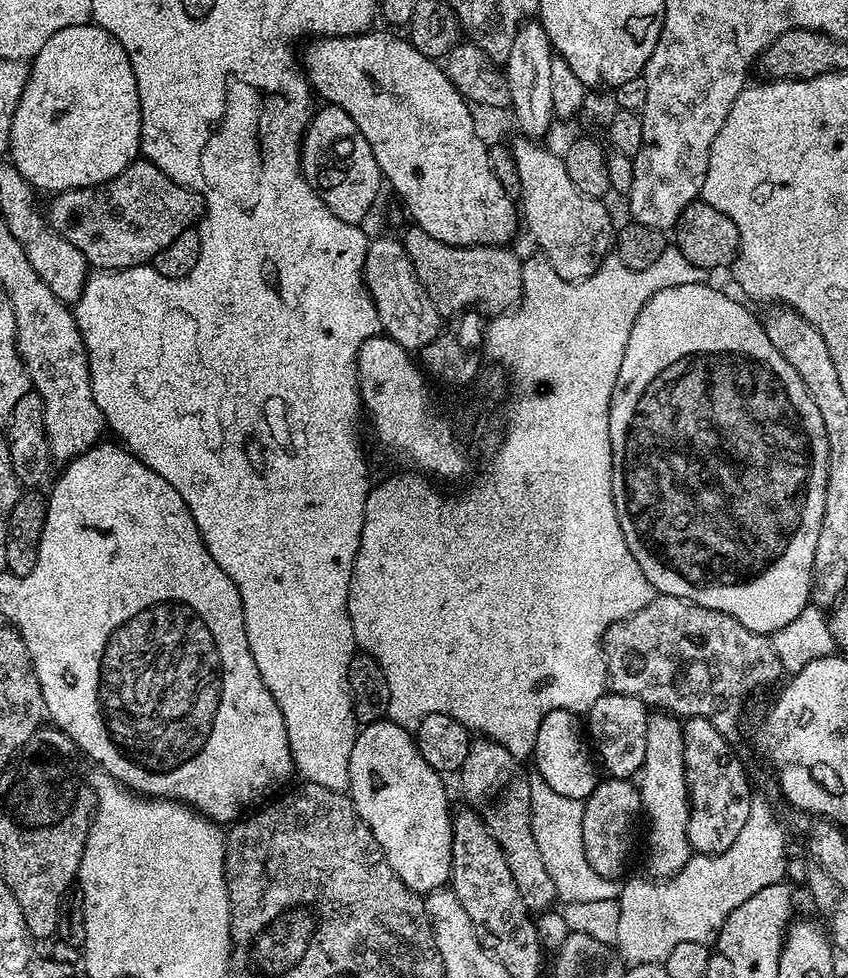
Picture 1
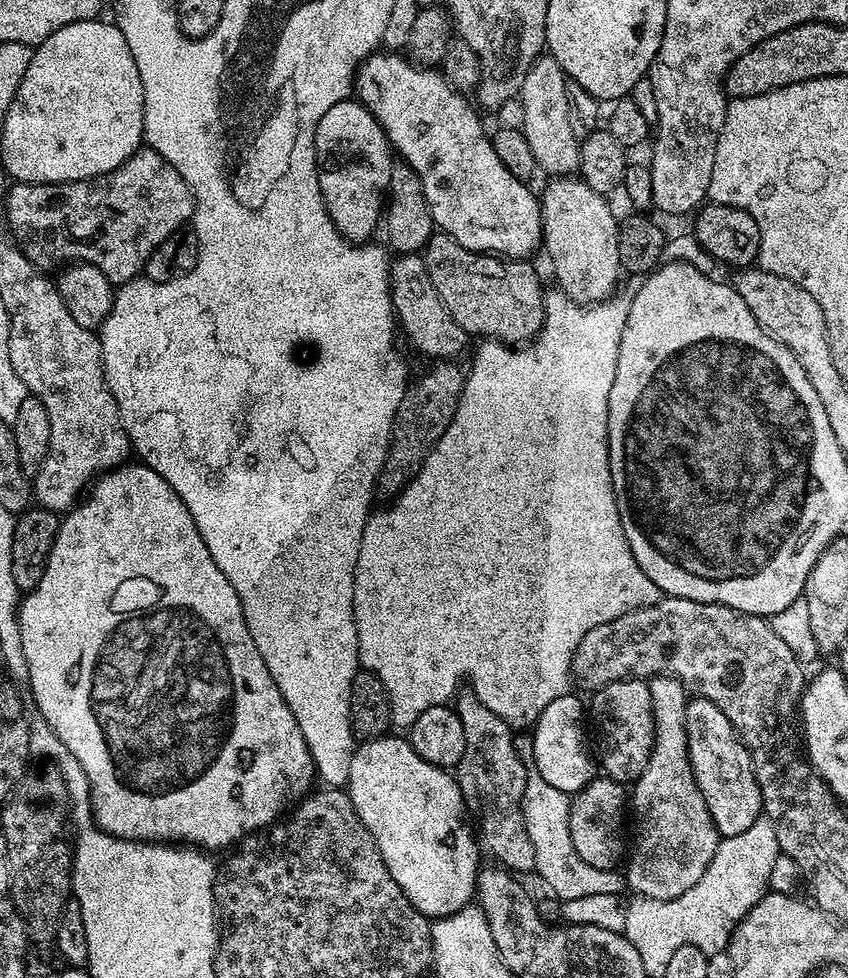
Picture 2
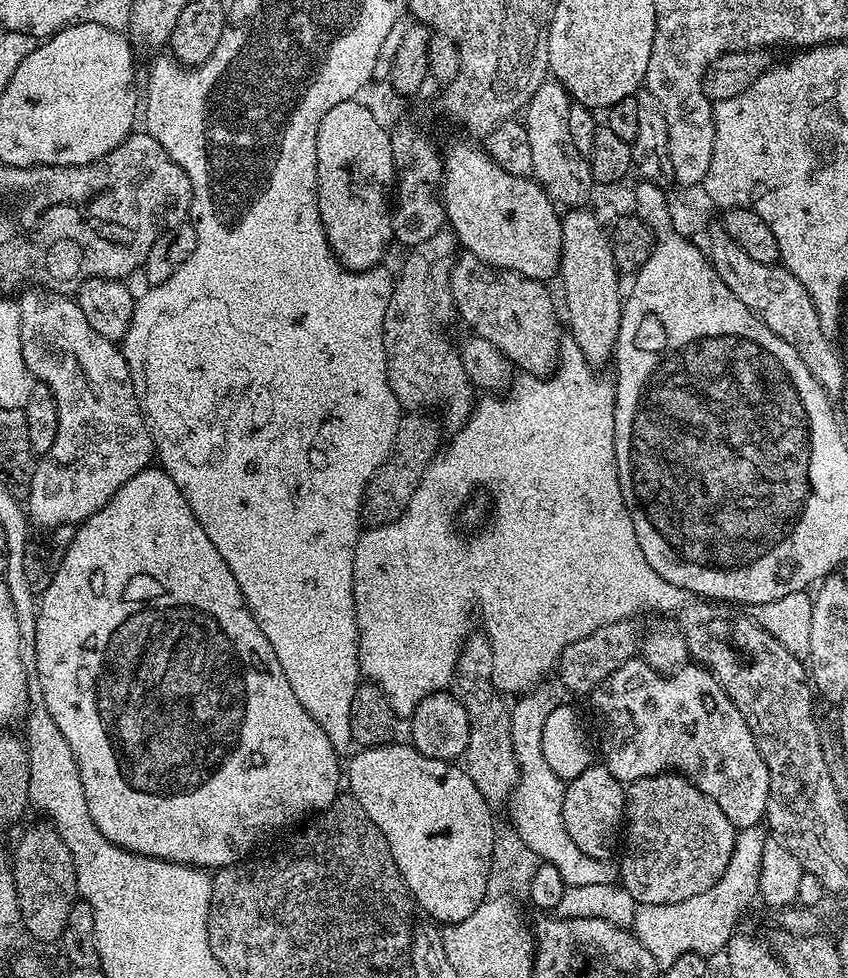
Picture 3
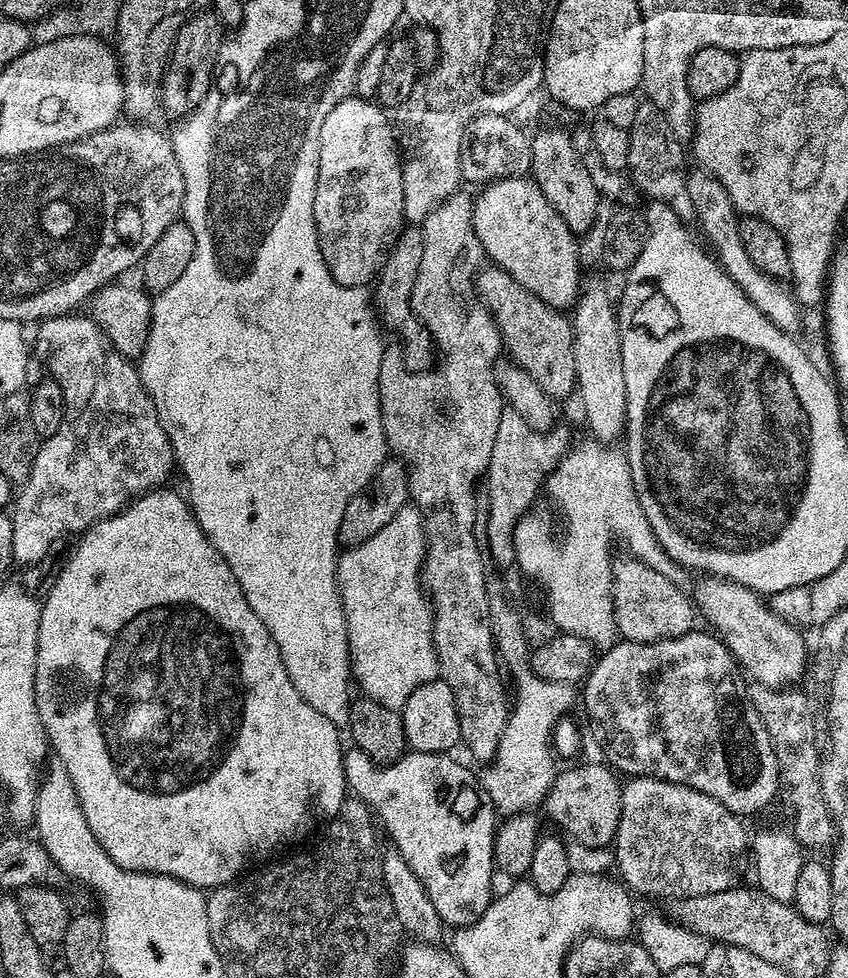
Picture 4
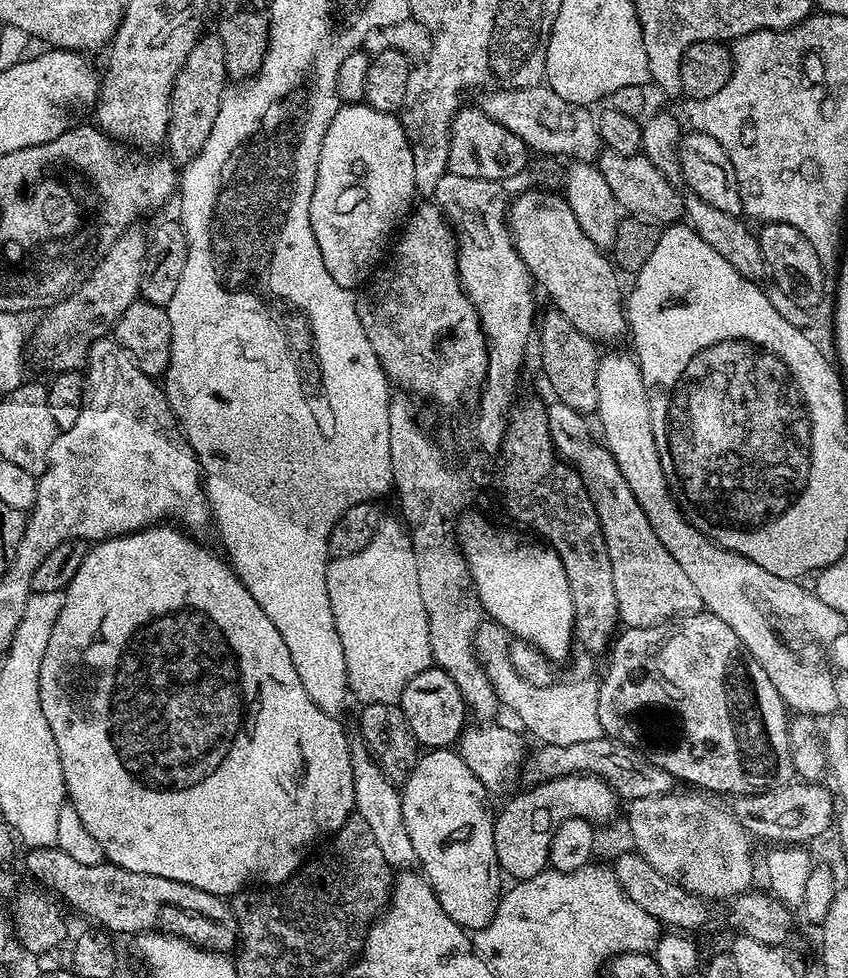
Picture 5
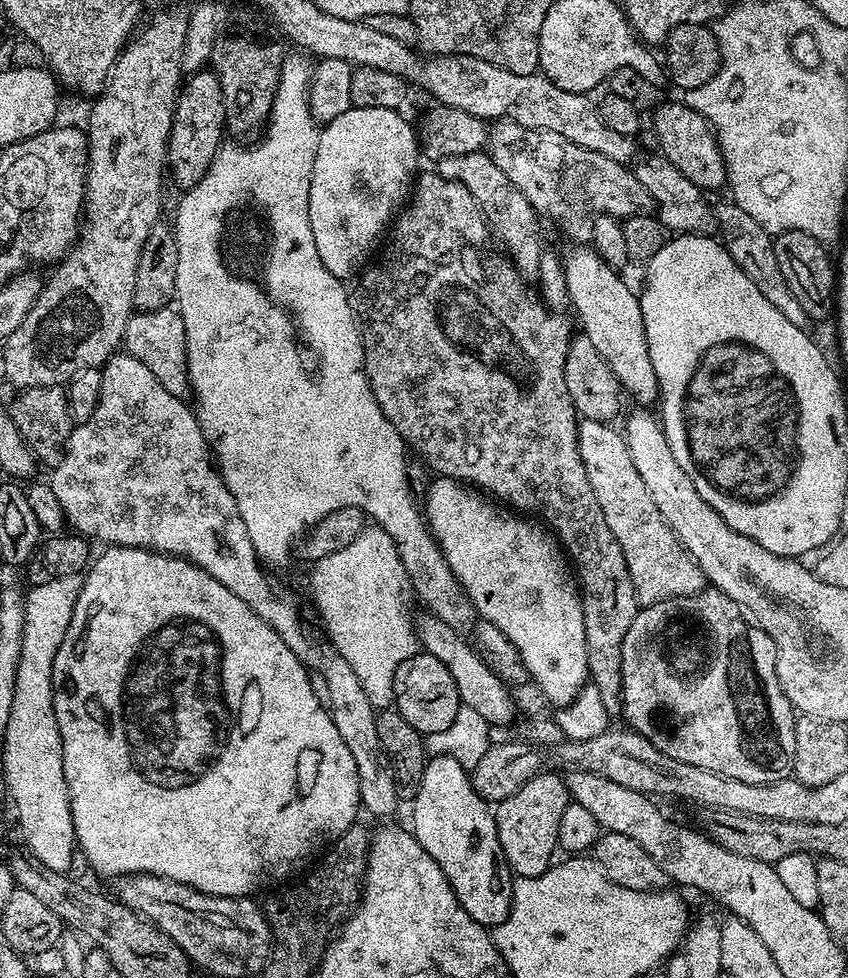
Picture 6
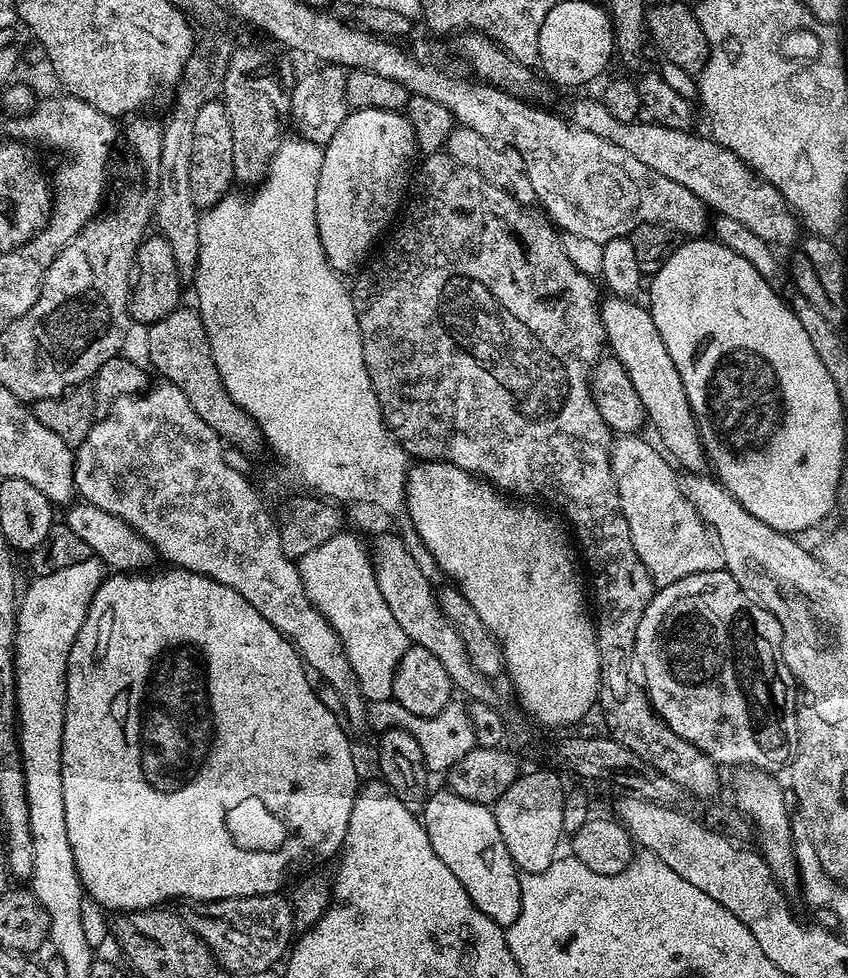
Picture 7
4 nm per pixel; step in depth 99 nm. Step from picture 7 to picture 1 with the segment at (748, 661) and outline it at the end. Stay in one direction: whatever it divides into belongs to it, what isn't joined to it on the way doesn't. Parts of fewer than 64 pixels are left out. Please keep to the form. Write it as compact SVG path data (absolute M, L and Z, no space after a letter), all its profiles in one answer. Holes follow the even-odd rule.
M605 691L594 706L586 713L586 736L598 757L598 764L613 780L626 780L635 777L643 766L643 752L646 746L649 705L643 704L637 696ZM693 716L683 721L685 738L685 780L688 783L689 810L688 840L691 851L706 856L717 856L725 852L734 838L738 838L746 818L750 818L750 802L754 795L752 784L748 781L748 772L742 761L736 757L737 749L729 744L718 730L704 716Z

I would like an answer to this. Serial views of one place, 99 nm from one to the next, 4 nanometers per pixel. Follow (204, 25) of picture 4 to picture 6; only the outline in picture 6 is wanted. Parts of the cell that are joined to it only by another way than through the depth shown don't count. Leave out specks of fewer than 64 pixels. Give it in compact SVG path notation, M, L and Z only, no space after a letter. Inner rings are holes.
M201 70L191 77L192 80L183 85L176 97L176 109L172 119L172 129L168 135L167 167L170 176L176 179L180 190L198 186L202 178L210 170L216 152L226 140L224 122L224 103L222 102L222 86L220 79L211 70Z

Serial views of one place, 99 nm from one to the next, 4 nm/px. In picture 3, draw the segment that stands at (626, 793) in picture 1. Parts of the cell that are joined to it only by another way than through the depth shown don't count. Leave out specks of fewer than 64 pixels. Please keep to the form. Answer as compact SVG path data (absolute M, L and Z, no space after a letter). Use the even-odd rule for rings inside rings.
M591 766L582 770L580 776L567 781L564 789L564 824L575 845L590 858L613 859L625 822L625 789L625 785L603 766Z

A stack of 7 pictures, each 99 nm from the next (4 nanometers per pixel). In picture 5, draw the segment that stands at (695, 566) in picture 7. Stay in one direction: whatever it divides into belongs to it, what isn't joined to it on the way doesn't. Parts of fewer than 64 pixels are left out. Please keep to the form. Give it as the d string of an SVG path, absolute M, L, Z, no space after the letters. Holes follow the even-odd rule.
M559 402L549 403L547 409L548 429L552 444L557 453L583 478L584 486L588 490L600 519L600 529L604 535L606 550L610 554L610 566L614 574L614 594L618 602L620 624L624 628L645 628L651 624L659 624L662 620L671 620L674 616L686 616L689 612L701 611L702 605L698 598L698 590L694 590L690 578L686 578L686 570L682 570L682 566L678 566L678 562L674 562L674 558L670 558L666 546L662 546L662 542L658 542L658 534L654 534L654 530L650 526L642 506L634 498L622 470L618 470L618 462L614 462L614 458L599 439L592 440L591 434L588 433L588 424L584 421L587 419L570 406Z

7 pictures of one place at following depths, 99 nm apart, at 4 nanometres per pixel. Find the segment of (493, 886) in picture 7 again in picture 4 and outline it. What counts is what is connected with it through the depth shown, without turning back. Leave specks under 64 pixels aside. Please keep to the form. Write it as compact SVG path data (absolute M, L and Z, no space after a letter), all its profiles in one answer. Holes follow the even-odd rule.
M352 746L345 751L344 754L344 782L350 789L353 797L359 798L372 809L373 813L378 815L379 821L392 835L391 843L400 851L402 858L406 858L406 862L414 874L418 874L418 878L424 883L426 894L430 894L430 902L434 902L434 910L438 910L441 921L445 925L451 926L453 929L465 928L468 924L472 924L478 918L482 918L482 914L487 910L489 904L494 899L494 891L492 892L492 872L494 873L494 842L496 841L496 829L498 827L498 813L492 799L488 797L488 791L484 788L481 777L475 776L470 769L464 764L459 764L453 757L448 754L438 752L414 752L409 751L401 760L393 764L377 766L372 759L363 752L361 748Z

